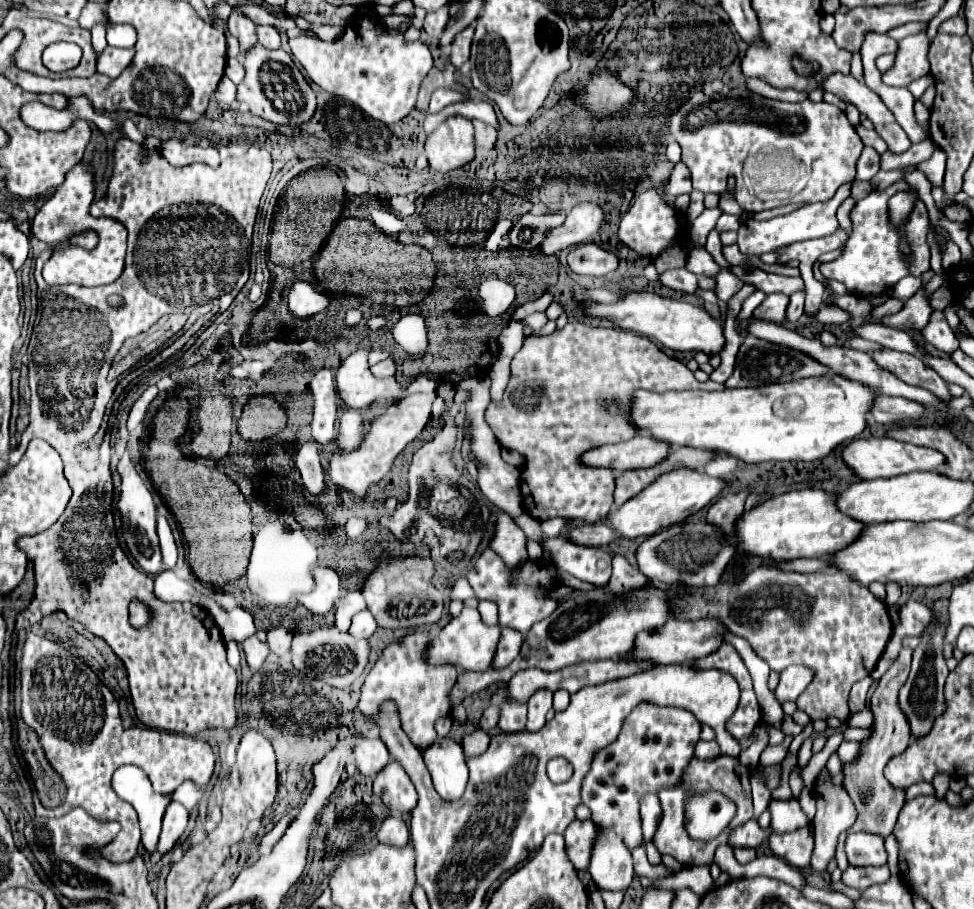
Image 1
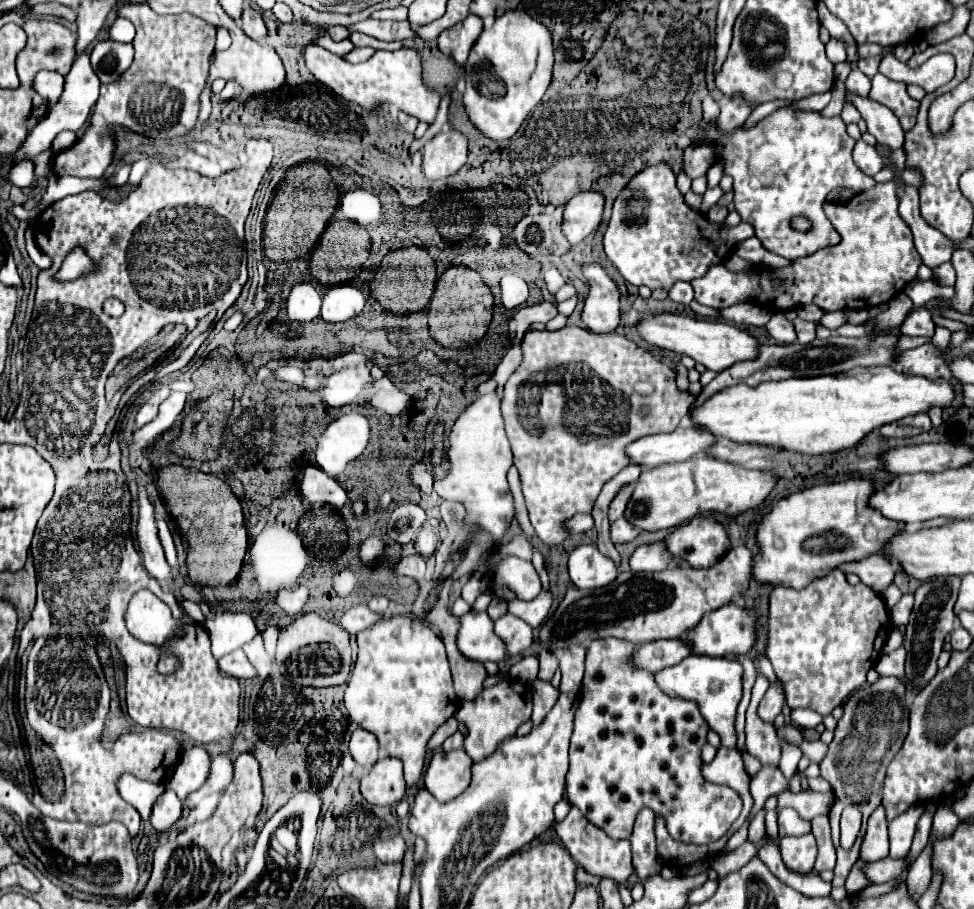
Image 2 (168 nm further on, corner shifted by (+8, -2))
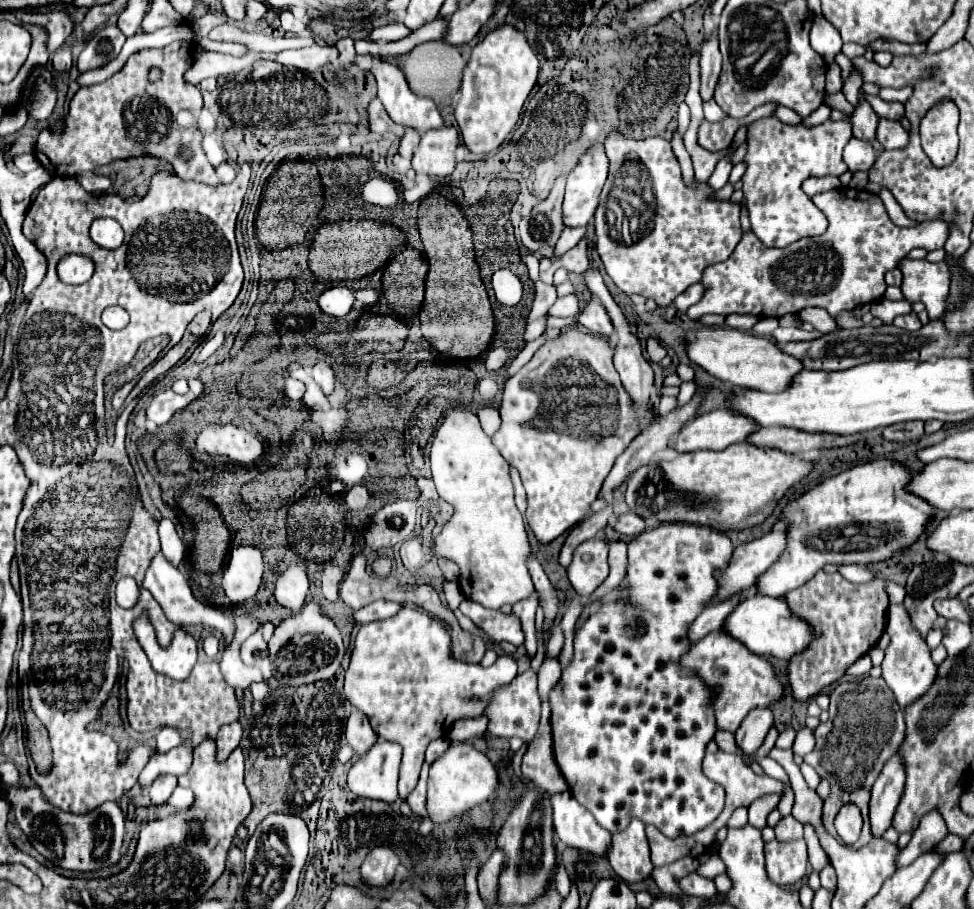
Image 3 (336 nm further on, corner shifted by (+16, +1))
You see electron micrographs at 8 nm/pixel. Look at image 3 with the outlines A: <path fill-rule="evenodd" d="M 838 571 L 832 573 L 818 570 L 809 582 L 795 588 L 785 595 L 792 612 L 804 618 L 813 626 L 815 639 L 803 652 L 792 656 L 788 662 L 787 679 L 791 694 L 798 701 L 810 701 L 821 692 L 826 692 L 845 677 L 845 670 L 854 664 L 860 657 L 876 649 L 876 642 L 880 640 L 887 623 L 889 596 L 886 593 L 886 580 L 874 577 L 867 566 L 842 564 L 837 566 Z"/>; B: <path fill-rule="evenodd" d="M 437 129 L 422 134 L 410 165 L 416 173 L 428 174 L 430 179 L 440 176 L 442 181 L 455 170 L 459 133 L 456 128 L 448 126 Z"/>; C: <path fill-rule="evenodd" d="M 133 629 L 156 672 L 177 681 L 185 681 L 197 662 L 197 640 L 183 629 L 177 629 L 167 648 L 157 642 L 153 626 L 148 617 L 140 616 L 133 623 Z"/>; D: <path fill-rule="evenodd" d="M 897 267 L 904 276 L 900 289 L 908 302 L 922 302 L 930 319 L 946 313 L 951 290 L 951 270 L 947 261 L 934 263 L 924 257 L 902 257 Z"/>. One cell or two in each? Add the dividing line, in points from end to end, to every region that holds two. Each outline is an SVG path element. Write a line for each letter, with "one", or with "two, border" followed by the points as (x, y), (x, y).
A: two, border (837, 572), (852, 582), (863, 582), (873, 577)
B: one
C: one
D: one

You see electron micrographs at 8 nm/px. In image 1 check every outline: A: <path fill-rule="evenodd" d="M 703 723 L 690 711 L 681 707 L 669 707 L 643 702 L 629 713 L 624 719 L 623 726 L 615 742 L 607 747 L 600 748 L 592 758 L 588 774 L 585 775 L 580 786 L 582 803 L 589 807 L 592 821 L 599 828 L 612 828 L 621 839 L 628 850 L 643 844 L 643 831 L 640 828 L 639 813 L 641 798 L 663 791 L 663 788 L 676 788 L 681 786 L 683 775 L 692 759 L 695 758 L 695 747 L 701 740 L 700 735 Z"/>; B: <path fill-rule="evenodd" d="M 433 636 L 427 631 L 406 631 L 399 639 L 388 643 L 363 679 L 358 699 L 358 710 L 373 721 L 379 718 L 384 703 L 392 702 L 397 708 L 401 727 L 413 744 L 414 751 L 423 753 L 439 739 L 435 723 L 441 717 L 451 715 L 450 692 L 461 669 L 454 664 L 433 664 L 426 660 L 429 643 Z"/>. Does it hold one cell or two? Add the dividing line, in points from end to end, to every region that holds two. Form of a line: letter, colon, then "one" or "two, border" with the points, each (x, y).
A: one
B: one

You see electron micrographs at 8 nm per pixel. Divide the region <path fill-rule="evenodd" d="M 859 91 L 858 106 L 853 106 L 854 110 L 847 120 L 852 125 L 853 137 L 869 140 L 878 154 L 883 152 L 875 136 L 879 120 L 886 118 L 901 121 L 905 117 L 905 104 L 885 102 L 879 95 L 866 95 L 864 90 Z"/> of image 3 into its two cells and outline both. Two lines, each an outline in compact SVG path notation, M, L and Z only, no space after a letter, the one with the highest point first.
M859 90L858 106L853 106L852 114L847 117L847 120L852 125L853 137L858 139L867 139L875 147L877 154L883 152L879 143L876 140L876 129L879 125L879 116L876 111L872 109L871 103L865 98L864 90Z
M865 95L872 109L876 111L880 119L901 121L905 117L905 104L900 102L885 102L879 95Z

